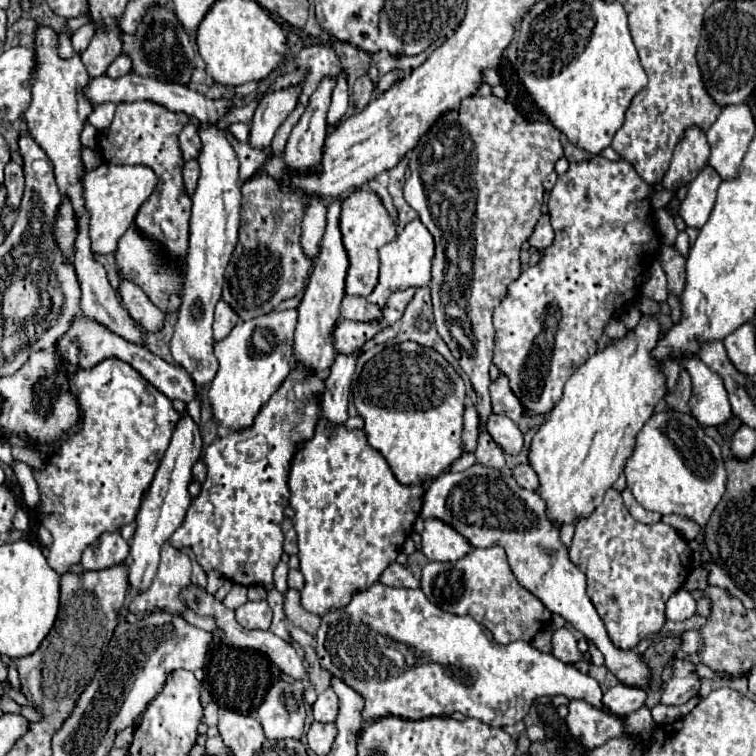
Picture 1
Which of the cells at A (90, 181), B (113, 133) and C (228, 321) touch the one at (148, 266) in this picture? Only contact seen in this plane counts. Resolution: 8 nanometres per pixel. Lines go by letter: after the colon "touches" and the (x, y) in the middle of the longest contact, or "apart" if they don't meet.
A: touches (121, 236)
B: touches (159, 245)
C: apart

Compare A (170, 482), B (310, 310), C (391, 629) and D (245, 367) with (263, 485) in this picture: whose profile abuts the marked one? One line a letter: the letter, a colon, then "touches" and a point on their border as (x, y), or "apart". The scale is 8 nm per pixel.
A: touches (182, 521)
B: touches (306, 370)
C: apart
D: touches (265, 404)

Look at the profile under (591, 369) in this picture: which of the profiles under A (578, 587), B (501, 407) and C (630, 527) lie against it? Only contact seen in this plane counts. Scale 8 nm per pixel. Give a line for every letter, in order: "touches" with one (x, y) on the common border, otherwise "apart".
A: touches (545, 510)
B: touches (541, 422)
C: touches (595, 508)

